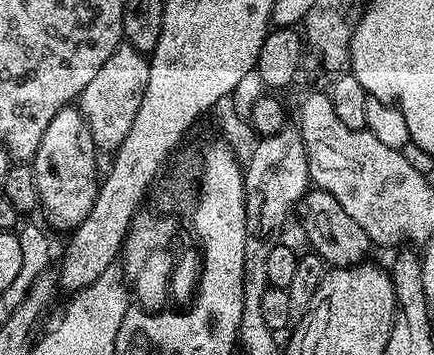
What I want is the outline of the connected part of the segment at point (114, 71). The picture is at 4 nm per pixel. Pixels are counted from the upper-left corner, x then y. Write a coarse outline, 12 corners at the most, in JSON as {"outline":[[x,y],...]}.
{"outline":[[125,42],[84,86],[76,107],[95,149],[124,142],[149,59]]}

